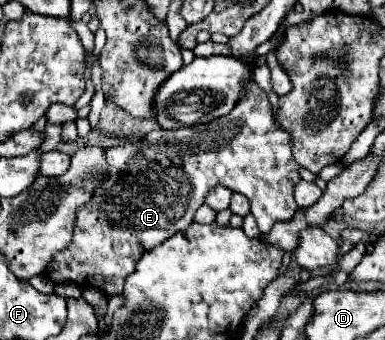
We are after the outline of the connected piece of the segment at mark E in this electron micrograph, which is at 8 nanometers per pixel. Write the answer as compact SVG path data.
M250 82L248 96L238 102L238 106L210 124L178 128L178 130L164 130L156 128L140 142L116 146L106 150L106 166L108 176L94 190L90 204L78 208L78 222L74 228L74 236L70 248L56 252L46 268L46 276L54 282L76 282L80 286L98 288L104 294L122 294L124 280L128 274L134 272L136 262L142 254L176 232L188 228L194 220L196 210L204 204L208 190L222 184L232 192L244 194L252 204L252 214L258 222L262 234L266 234L274 222L290 220L298 210L294 202L294 186L300 180L298 164L292 156L290 148L290 134L280 130L274 124L272 104L268 96L258 88L258 84Z

